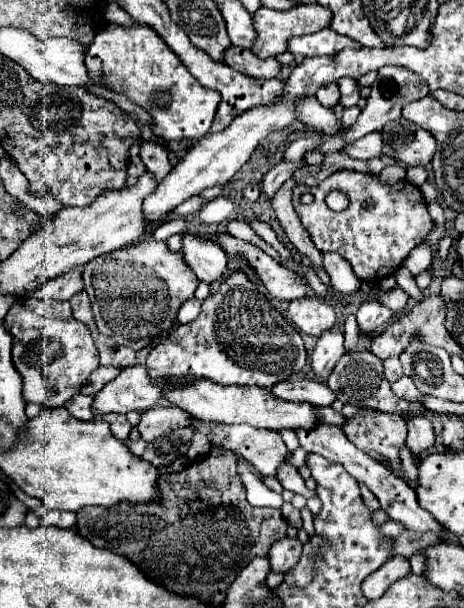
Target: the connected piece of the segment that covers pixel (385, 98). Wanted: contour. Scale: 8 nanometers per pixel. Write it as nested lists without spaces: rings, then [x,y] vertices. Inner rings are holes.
[[[382,67],[382,69],[378,71],[376,81],[372,83],[372,93],[370,93],[370,97],[368,97],[368,105],[362,109],[362,113],[358,115],[356,123],[354,123],[342,137],[334,137],[334,139],[326,137],[318,151],[320,151],[320,153],[338,151],[338,149],[342,149],[344,145],[360,139],[360,137],[366,135],[366,133],[380,131],[386,123],[396,121],[396,119],[402,117],[402,115],[400,115],[400,109],[402,109],[406,103],[410,103],[410,101],[414,101],[414,99],[420,99],[420,97],[426,97],[428,93],[430,93],[430,89],[428,89],[426,81],[422,81],[422,77],[418,77],[418,75],[412,73],[410,69],[404,69],[404,67]]]

